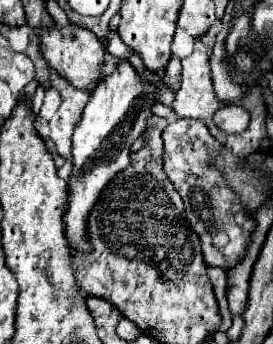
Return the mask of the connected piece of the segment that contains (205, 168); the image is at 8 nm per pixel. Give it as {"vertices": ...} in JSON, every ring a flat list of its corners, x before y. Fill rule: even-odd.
{"vertices":[[176,119,168,123,168,127,164,129,162,141,164,141,164,171,168,173,168,179,172,181,174,189,180,193,186,207,186,217,202,241,202,251,206,253,204,257,206,265,232,269,246,255,246,247,250,243,250,235,256,223,252,217,248,217,244,205,240,203,240,197,228,187,226,179,220,175,220,171,216,171,210,159,212,157,210,149,218,149,216,139,208,133,204,121],[216,231,226,233,228,237,226,245,218,247,212,243]]}

